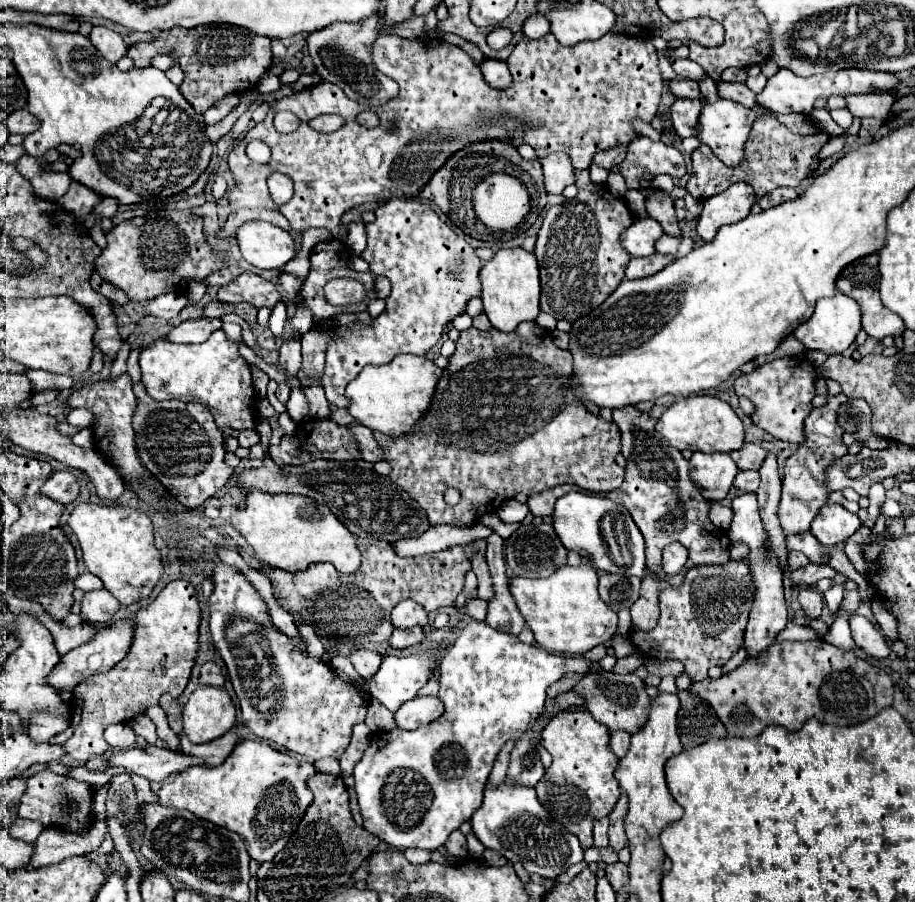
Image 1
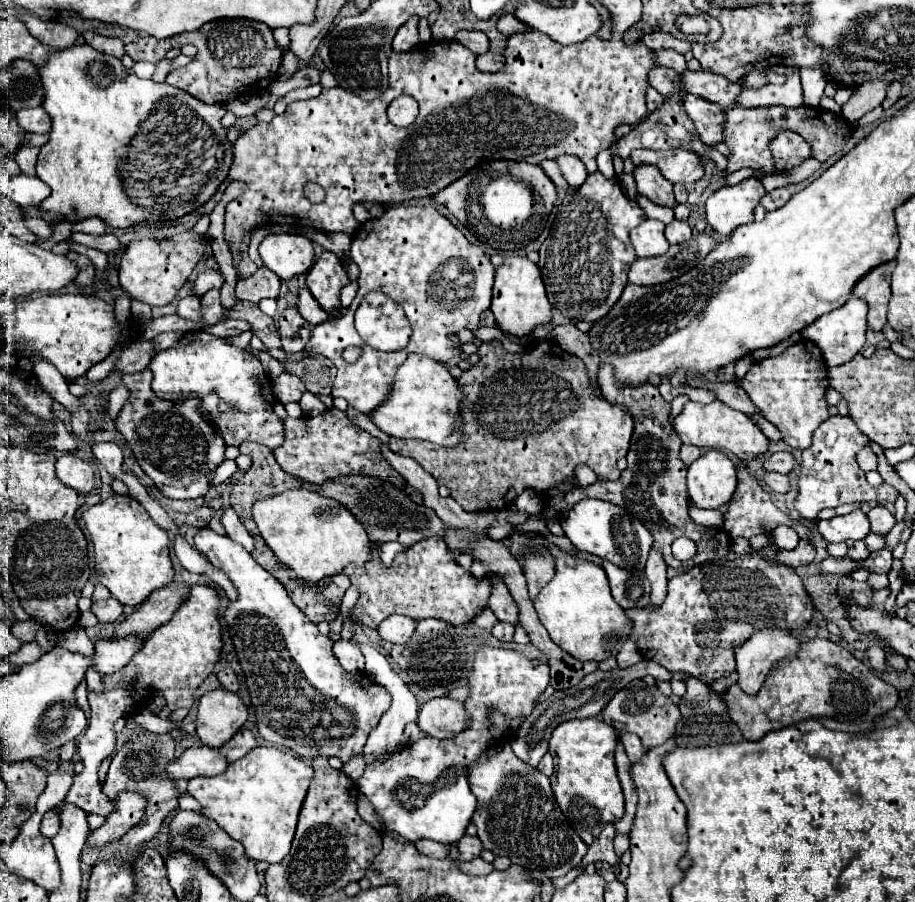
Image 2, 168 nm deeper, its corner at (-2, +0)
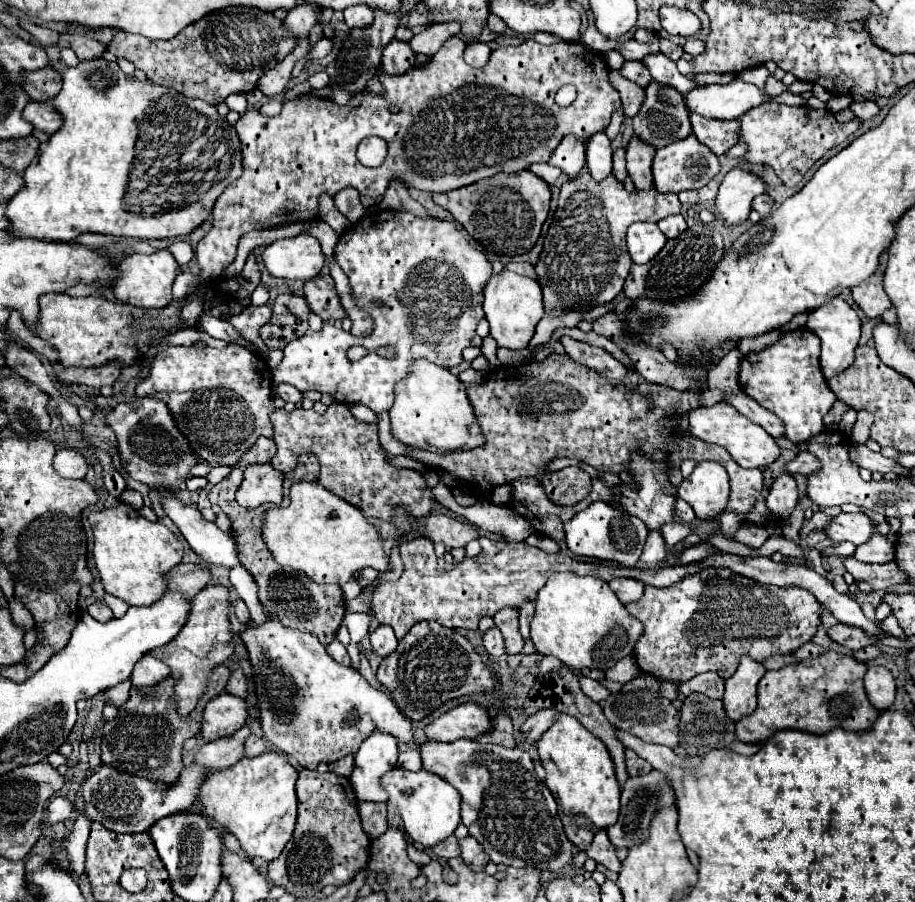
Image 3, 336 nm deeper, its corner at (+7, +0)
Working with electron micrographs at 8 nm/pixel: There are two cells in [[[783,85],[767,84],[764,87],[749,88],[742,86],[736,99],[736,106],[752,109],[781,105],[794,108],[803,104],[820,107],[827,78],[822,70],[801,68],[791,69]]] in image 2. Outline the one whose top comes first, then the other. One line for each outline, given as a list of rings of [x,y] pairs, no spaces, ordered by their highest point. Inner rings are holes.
[[[801,68],[798,70],[803,91],[804,104],[808,107],[820,107],[819,102],[824,93],[827,78],[822,70]]]
[[[791,69],[783,85],[767,84],[764,87],[742,86],[736,99],[736,106],[752,109],[781,105],[794,108],[804,104],[801,81],[797,69]]]

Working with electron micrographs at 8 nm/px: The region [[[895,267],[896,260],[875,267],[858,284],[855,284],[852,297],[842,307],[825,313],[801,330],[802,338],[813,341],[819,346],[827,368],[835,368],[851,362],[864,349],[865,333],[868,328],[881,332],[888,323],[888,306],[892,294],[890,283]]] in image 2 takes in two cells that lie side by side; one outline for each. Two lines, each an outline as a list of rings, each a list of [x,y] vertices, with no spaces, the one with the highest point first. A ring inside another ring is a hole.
[[[896,260],[878,265],[858,284],[855,284],[852,296],[864,301],[868,306],[867,323],[872,331],[882,331],[888,323],[888,306],[891,298],[891,277]]]
[[[852,296],[842,307],[818,317],[811,325],[804,327],[800,333],[802,338],[813,341],[819,346],[827,368],[835,368],[851,362],[864,349],[865,333],[868,331],[867,315],[868,306],[866,303]]]

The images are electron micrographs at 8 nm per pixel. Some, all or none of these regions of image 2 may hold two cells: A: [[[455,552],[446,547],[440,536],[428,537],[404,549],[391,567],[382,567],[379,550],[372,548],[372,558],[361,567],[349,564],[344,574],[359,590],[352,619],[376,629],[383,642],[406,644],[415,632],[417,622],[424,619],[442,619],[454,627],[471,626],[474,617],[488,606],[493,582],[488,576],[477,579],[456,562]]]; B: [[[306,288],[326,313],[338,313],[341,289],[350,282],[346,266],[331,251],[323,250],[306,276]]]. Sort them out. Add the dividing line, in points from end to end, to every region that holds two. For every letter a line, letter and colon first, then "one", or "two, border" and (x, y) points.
A: two, border (417, 621), (408, 616), (391, 614), (376, 627), (377, 629)
B: one

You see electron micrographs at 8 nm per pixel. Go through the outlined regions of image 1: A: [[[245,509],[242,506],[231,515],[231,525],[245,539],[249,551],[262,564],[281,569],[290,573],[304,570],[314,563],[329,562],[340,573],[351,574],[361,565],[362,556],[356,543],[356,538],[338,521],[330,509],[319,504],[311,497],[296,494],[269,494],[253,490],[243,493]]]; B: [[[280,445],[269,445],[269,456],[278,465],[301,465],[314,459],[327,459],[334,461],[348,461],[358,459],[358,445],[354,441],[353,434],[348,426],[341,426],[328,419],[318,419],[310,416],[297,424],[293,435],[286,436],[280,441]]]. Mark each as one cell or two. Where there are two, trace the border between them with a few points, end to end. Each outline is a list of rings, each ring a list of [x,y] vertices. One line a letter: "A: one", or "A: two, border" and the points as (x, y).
A: one
B: one

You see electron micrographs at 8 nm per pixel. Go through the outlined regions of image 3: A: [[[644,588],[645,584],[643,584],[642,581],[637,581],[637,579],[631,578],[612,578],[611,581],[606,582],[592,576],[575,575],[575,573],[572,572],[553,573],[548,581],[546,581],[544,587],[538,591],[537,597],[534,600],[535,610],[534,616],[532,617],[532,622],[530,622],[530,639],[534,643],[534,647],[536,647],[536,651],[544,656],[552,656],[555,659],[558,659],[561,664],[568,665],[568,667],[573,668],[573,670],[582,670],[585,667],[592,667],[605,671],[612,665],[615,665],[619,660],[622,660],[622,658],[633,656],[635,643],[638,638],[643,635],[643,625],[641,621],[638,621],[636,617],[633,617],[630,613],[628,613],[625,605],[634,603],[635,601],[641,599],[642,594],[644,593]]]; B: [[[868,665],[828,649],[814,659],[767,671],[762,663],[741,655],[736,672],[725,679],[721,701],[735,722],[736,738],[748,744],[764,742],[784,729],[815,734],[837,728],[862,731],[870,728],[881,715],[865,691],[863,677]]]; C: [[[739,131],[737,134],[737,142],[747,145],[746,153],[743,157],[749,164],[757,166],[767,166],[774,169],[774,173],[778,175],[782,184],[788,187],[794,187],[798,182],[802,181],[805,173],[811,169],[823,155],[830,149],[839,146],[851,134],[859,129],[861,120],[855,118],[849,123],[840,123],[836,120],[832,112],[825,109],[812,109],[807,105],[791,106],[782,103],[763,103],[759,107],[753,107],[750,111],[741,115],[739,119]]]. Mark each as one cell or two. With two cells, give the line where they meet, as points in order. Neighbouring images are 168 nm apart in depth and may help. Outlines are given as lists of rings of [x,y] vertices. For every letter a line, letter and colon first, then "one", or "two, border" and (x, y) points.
A: two, border (608, 582), (609, 589), (624, 605)
B: two, border (766, 670), (755, 688), (756, 701), (753, 711), (735, 722)
C: one

